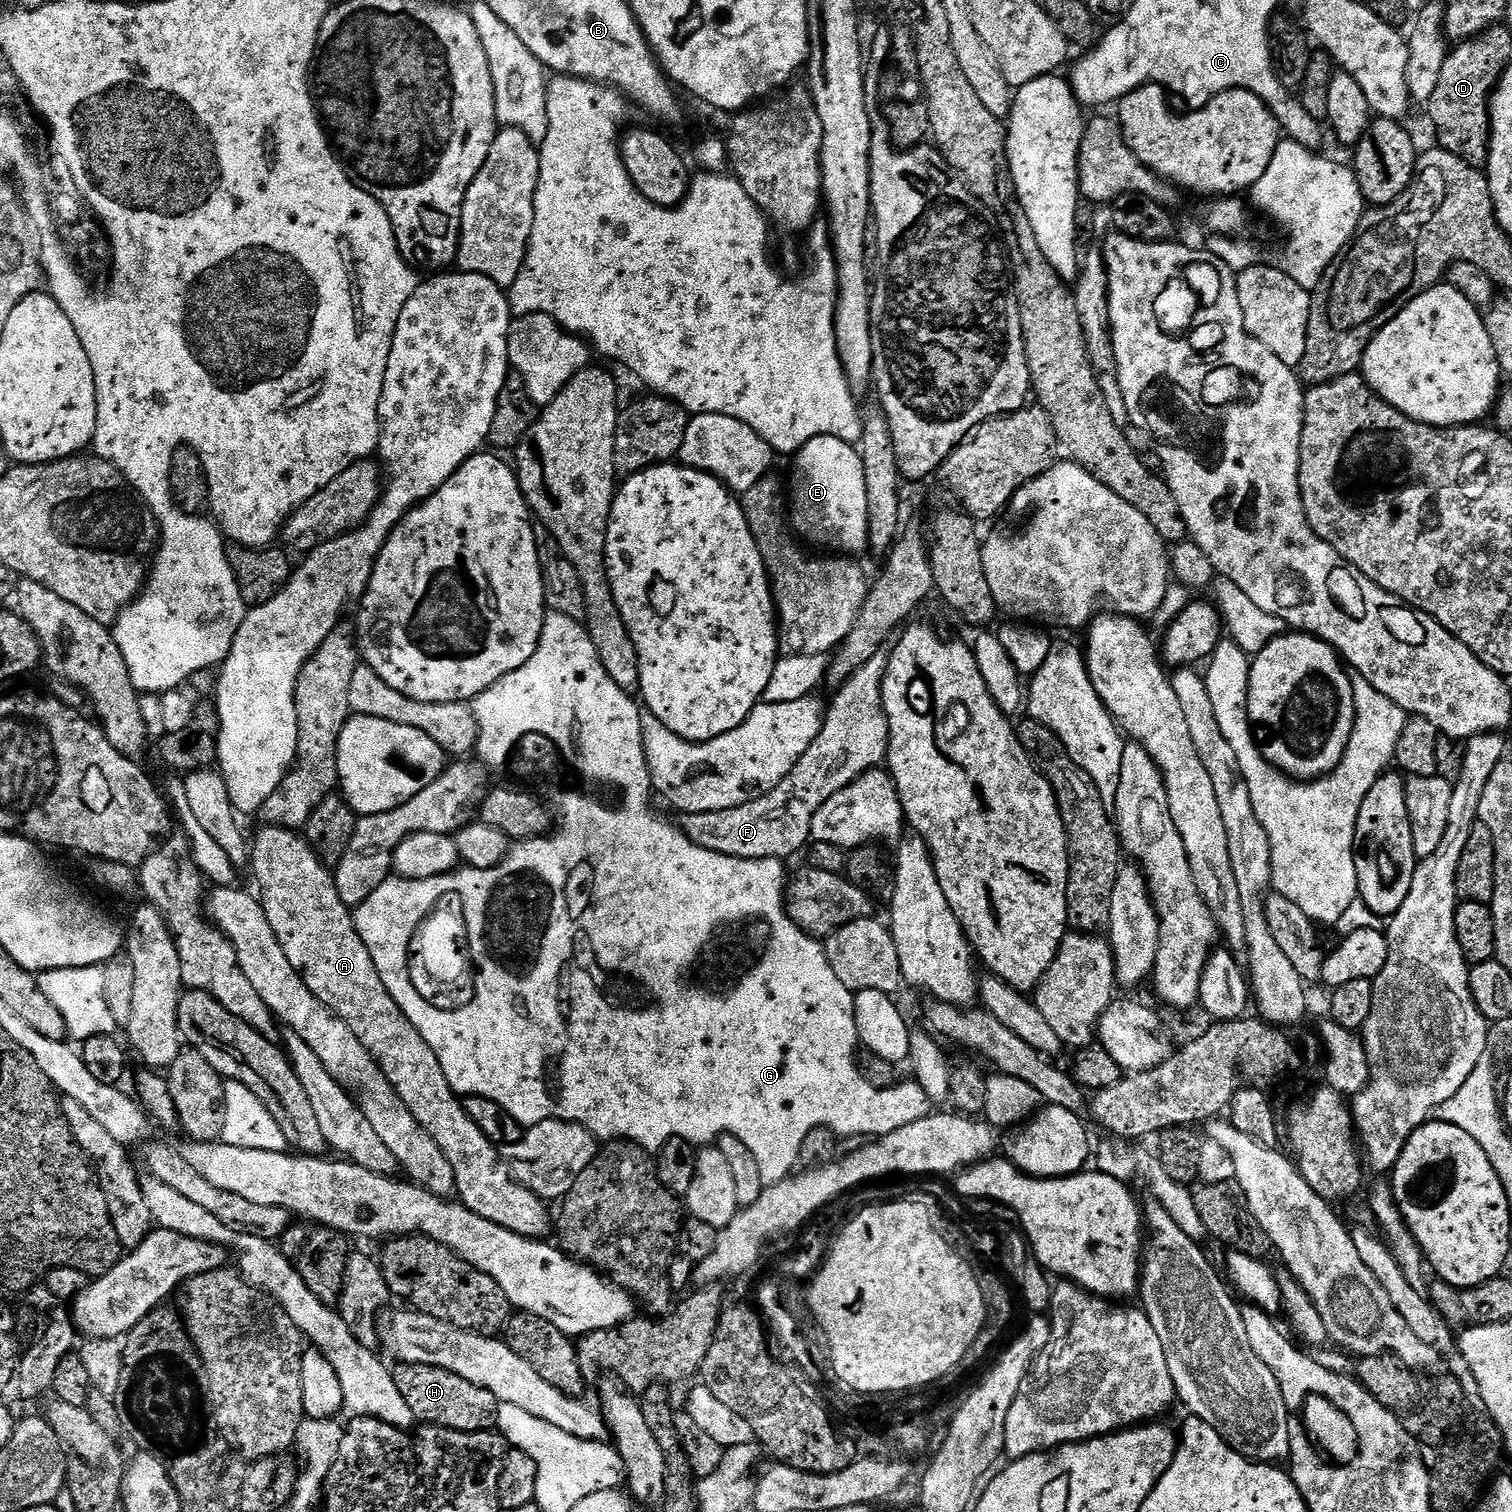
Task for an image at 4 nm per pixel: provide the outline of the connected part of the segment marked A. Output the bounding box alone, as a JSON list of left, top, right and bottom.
[250,826,554,1240]

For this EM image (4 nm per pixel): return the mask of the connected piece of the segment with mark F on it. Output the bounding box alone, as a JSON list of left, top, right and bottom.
[678,655,888,861]

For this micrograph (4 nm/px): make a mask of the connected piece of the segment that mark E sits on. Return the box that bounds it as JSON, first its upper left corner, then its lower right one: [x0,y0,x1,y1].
[790,436,867,554]

